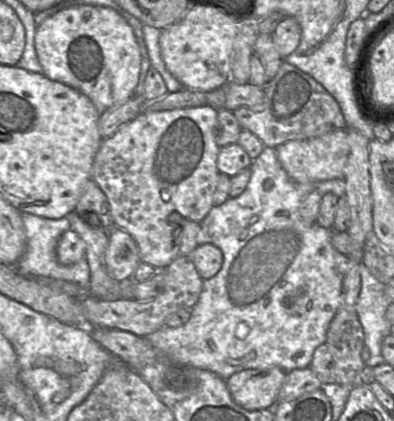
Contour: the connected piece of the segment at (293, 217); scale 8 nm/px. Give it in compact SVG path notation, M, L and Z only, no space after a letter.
M264 146L260 155L252 161L250 170L251 176L245 190L236 197L229 197L220 205L214 205L200 222L201 230L197 235L197 245L210 243L217 246L222 251L223 263L217 274L207 280L203 280L202 291L197 303L191 309L190 319L184 325L177 328L164 325L146 337L155 348L173 361L210 371L224 380L227 380L234 373L246 369L279 367L288 372L310 367L315 349L326 342L329 324L340 306L343 280L350 268L350 259L332 245L331 238L334 230L323 228L317 223L306 224L300 216L302 202L314 190L319 191L321 194L331 192L338 197L345 196L346 183L343 178L308 183L297 182L281 166L276 148L268 146Z

